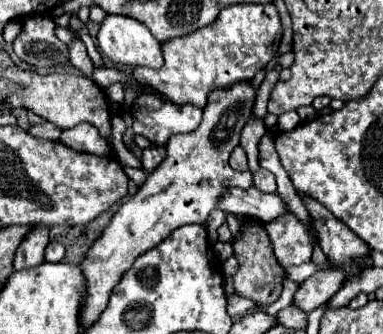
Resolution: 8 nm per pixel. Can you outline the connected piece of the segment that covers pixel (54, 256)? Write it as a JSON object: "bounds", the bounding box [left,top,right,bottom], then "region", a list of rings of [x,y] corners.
{"bounds":[45,243,65,263],"region":[[[49,243],[47,251],[45,251],[45,259],[51,263],[59,263],[65,257],[65,247],[61,243]]]}

